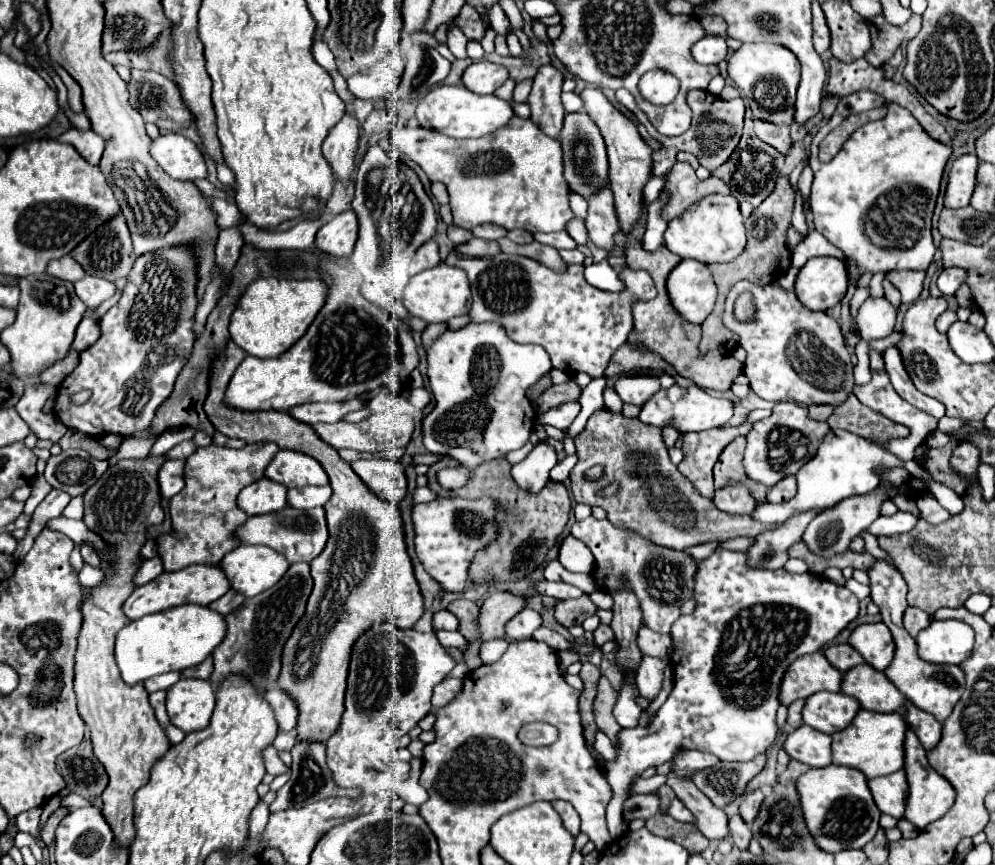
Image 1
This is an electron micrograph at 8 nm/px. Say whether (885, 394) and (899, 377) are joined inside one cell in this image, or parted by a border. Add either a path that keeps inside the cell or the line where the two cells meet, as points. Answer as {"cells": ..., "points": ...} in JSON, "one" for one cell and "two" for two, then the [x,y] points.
{"cells":"two","points":[[883,353],[886,372],[898,396],[912,404],[912,406],[938,419]]}

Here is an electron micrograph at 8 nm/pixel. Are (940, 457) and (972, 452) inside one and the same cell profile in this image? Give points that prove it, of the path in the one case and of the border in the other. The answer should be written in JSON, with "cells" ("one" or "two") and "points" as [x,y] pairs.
{"cells":"two","points":[[965,441],[953,451],[950,462],[952,468],[958,474],[973,478]]}

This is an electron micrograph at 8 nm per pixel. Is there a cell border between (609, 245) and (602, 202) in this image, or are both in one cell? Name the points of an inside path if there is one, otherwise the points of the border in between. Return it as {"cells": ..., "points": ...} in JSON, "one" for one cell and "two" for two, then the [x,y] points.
{"cells":"one","points":[[607,224]]}

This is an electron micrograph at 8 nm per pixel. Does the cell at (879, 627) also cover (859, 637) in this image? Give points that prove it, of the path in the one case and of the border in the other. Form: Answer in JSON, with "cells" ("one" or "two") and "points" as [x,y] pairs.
{"cells":"one","points":[[861,634]]}

